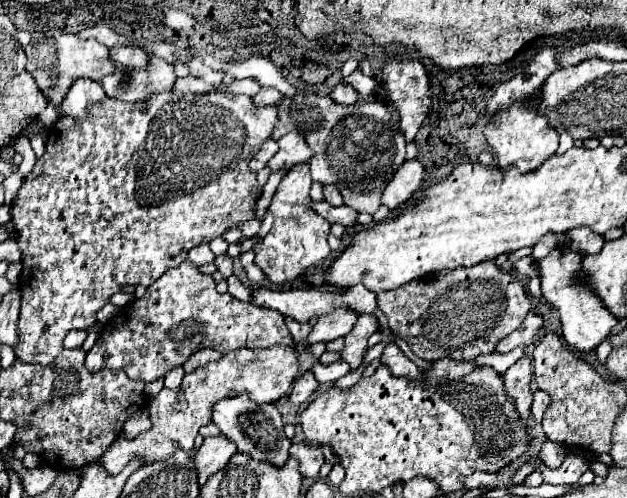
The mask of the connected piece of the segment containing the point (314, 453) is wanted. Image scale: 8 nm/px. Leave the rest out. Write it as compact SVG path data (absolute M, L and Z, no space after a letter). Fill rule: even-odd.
M307 442L291 444L289 454L299 460L299 464L301 464L299 470L301 470L303 476L307 476L307 478L317 478L319 476L319 468L325 462L325 456L323 456L319 446L309 446Z

